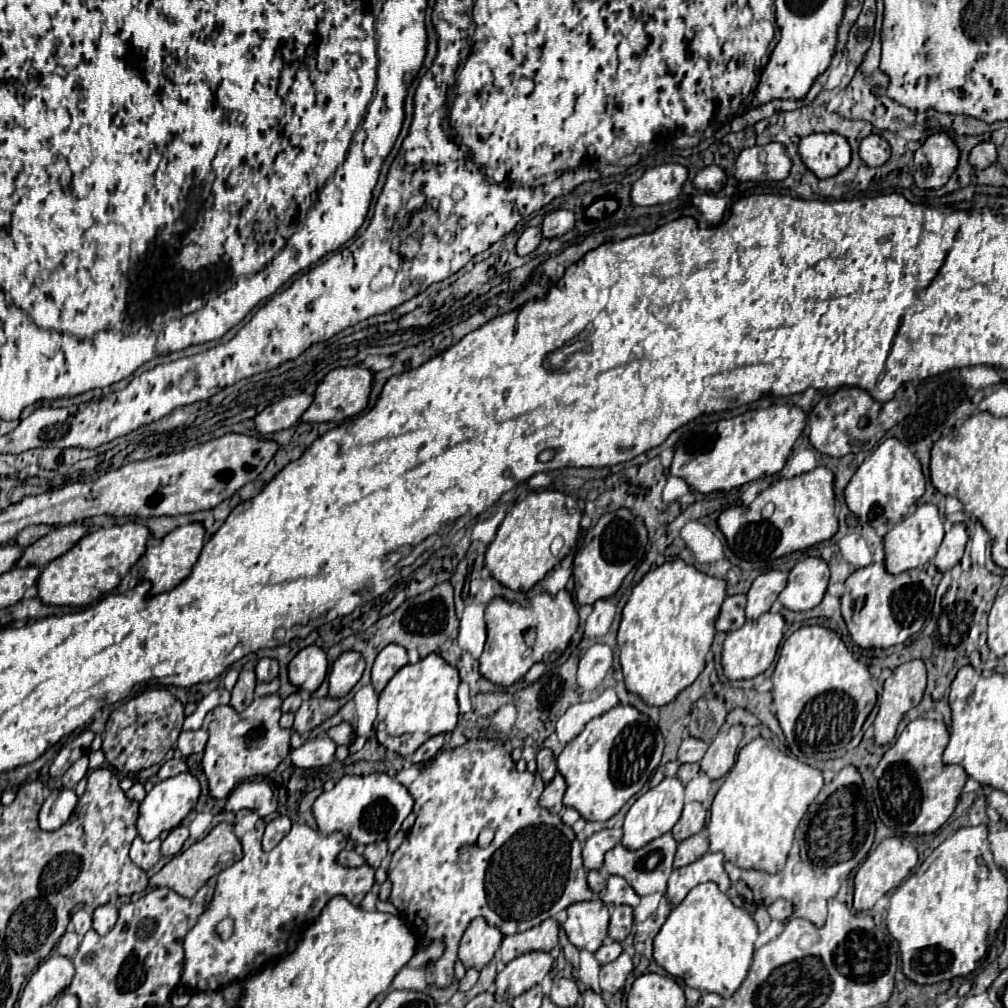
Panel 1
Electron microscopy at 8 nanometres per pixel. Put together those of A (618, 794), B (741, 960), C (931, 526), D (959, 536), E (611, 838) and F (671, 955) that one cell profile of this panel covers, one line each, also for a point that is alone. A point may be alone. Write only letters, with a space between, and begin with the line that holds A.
A
B F
C
D
E

